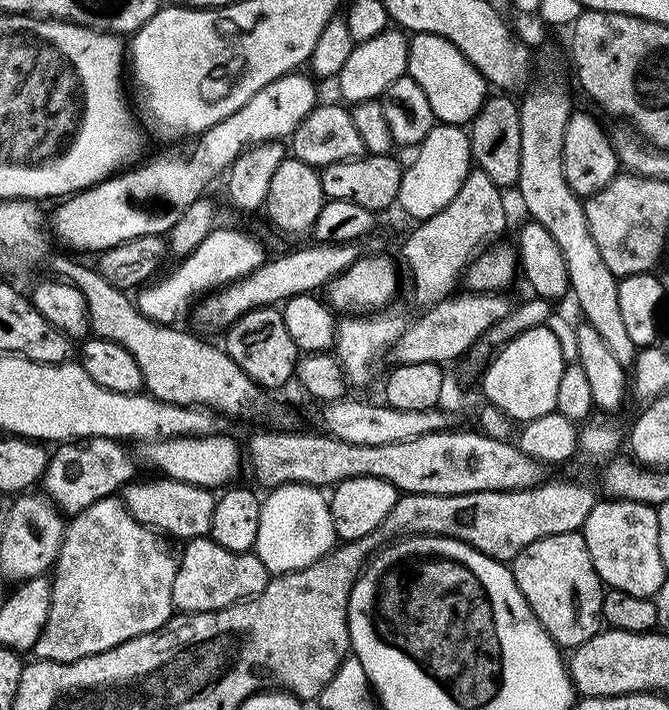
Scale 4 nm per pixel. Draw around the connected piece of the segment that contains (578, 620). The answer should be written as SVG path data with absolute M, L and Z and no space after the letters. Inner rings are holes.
M583 531L554 534L550 538L538 538L538 542L530 542L526 550L522 550L510 561L510 568L512 581L518 586L522 598L526 598L530 610L536 615L536 620L561 649L575 650L578 646L590 642L590 638L594 638L602 631L600 611L606 586L598 578L594 562L590 562L590 550L586 550Z

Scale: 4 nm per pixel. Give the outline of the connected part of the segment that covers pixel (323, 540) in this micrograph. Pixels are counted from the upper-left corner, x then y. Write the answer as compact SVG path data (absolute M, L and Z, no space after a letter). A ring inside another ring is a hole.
M280 486L267 497L263 497L258 518L255 555L263 562L265 569L280 568L284 572L294 572L305 568L313 560L322 558L329 551L330 517L328 500L323 491L313 491L308 486Z

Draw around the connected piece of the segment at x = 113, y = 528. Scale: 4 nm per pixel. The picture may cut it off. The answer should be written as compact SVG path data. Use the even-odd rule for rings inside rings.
M109 494L95 500L90 506L86 506L81 512L75 513L67 521L64 529L64 541L60 543L60 553L56 556L56 563L50 572L52 581L52 601L50 602L50 614L48 621L44 627L44 632L38 638L34 649L36 660L54 660L57 662L71 662L73 660L81 660L87 656L93 656L99 652L105 652L111 648L117 648L122 642L133 640L139 636L144 636L148 632L161 631L173 619L174 609L172 607L172 591L174 590L174 574L176 573L176 565L178 563L175 555L168 553L168 548L163 544L161 537L157 535L153 529L148 528L145 524L140 524L128 512L123 499L114 498L115 495Z

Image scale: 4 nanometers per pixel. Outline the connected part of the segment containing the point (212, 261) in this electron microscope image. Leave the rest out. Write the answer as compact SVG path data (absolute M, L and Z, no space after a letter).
M217 226L210 235L202 238L198 250L194 250L177 263L180 265L161 284L156 284L153 288L145 287L140 292L145 291L140 296L140 308L148 316L161 316L164 320L172 320L179 312L187 313L198 297L240 280L265 262L264 248L254 237L234 228Z

